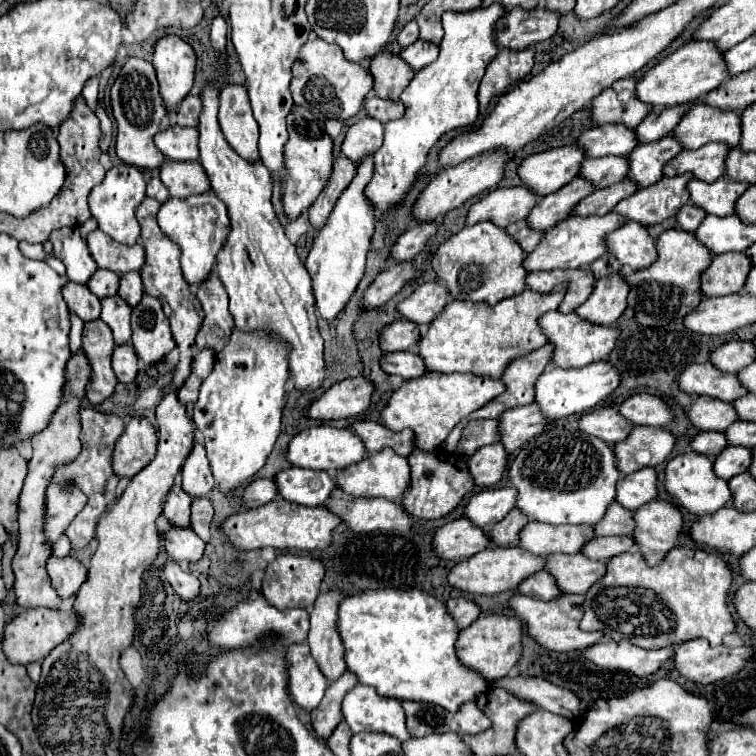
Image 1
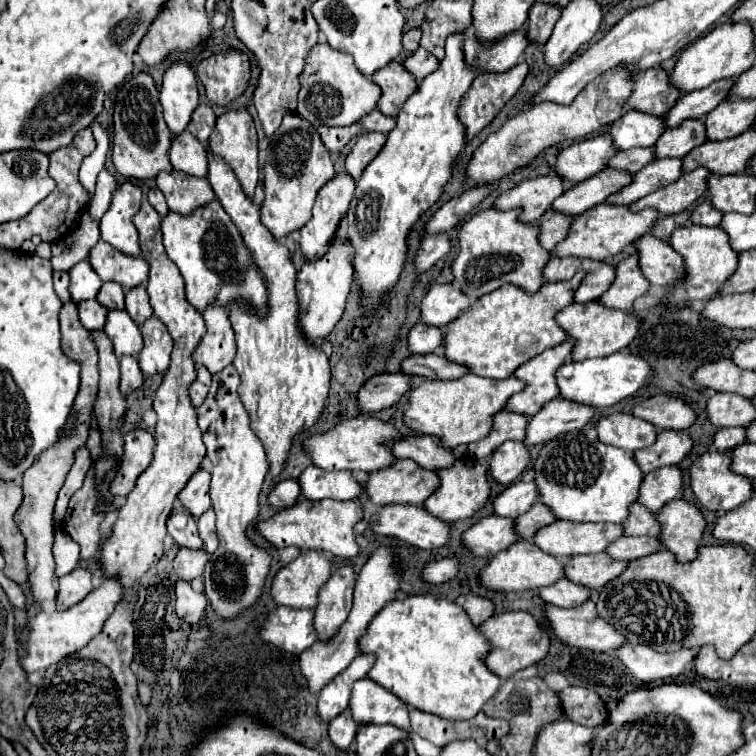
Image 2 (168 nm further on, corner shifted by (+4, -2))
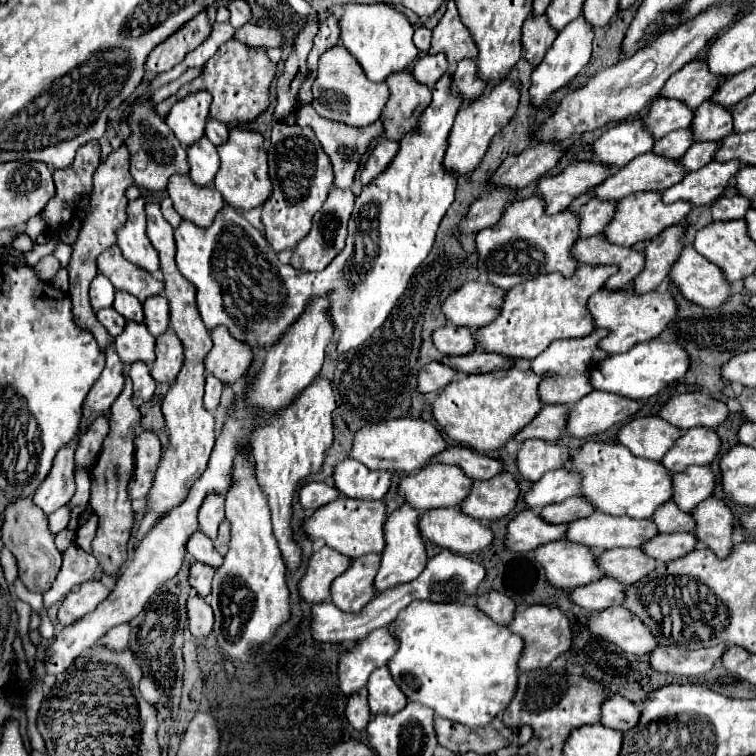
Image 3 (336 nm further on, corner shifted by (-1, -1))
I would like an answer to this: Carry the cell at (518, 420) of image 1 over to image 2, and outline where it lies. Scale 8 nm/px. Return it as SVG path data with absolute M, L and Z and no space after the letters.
M556 398L534 414L528 422L528 432L524 444L540 444L558 438L560 434L582 430L596 414L596 408L578 404L568 398Z

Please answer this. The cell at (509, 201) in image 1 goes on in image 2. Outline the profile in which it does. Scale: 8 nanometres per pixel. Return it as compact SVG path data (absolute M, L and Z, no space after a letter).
M548 174L520 182L516 188L504 192L496 200L496 208L512 210L522 208L520 220L536 222L552 206L552 202L566 192L566 184L560 176Z

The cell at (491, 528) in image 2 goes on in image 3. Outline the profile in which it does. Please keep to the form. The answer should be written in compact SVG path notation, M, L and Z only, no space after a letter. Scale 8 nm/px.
M525 509L507 523L503 545L509 551L523 553L523 551L533 551L539 545L545 545L549 541L557 541L563 537L565 537L565 525L549 525L541 521L539 515Z

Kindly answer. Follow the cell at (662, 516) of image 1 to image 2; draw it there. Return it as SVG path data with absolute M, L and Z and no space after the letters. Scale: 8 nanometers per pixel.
M672 500L658 512L658 516L660 524L664 524L660 536L664 548L674 552L680 562L692 562L698 556L702 534L706 530L706 520L700 508L686 500Z

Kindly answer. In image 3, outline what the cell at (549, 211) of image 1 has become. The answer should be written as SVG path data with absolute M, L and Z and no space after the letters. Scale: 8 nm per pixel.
M645 153L615 171L609 179L605 179L605 183L599 183L593 193L599 199L617 201L639 191L665 191L667 187L679 183L683 175L685 171L675 159Z

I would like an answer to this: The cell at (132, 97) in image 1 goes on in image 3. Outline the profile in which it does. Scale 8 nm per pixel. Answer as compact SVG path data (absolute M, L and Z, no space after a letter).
M151 99L135 103L131 115L127 117L127 125L131 135L125 139L125 147L129 149L131 155L131 175L135 185L149 189L149 191L161 191L167 187L167 181L171 175L187 175L189 173L189 163L187 163L187 151L181 147L165 119L157 115L155 103Z

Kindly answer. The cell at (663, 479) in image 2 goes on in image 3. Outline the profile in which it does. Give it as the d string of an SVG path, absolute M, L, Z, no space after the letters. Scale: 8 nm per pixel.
M689 467L673 475L673 503L683 511L693 511L697 503L707 499L715 489L715 475L709 467Z

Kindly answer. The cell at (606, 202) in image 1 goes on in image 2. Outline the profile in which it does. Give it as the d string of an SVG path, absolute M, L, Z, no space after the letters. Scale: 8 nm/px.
M660 158L656 160L656 164L648 164L640 172L636 172L636 180L628 188L624 188L624 192L618 192L616 196L608 198L608 202L632 204L638 198L676 182L680 176L682 176L682 158Z

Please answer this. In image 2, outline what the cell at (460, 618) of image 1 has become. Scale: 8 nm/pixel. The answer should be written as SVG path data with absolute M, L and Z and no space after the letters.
M466 594L466 596L458 596L456 604L460 604L468 616L472 618L472 622L476 626L480 626L482 622L486 622L492 614L494 614L494 602L484 598L484 596L476 596L476 594Z

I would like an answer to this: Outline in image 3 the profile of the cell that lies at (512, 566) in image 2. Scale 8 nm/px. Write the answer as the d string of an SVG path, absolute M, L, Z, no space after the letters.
M559 539L537 547L533 553L547 583L557 589L575 589L601 577L589 547Z

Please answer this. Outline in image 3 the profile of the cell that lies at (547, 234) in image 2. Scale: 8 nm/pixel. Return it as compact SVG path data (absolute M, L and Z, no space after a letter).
M587 191L585 195L573 199L567 211L579 215L579 239L585 239L589 235L597 235L597 231L601 233L603 227L611 221L615 213L615 201L599 201L595 199L593 191Z

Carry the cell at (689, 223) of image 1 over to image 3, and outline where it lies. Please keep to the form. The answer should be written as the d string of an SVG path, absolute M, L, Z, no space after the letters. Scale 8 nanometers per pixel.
M741 195L719 197L719 199L711 205L711 215L713 215L713 221L731 221L731 219L741 219L749 207L751 207L749 201L743 199Z

